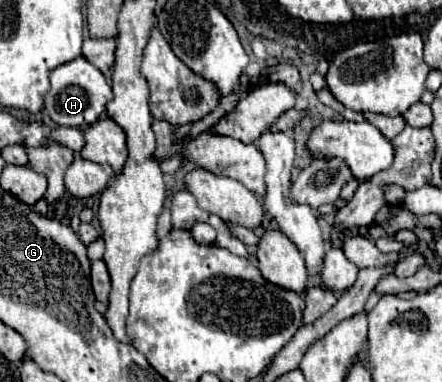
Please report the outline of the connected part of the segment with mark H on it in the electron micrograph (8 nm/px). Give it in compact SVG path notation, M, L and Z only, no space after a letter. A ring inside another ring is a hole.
M79 56L67 64L57 66L51 72L51 88L45 94L45 114L59 126L87 128L103 116L105 106L111 98L113 92L105 76L95 66L91 66L83 56Z

